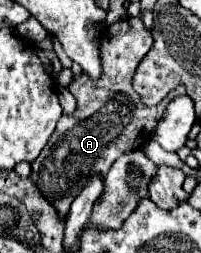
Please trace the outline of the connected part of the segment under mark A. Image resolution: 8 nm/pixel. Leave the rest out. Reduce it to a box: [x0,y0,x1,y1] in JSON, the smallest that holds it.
[31,19,185,219]

